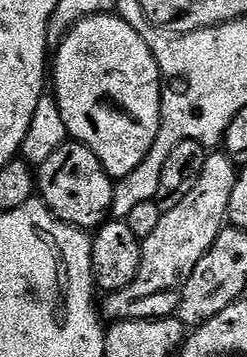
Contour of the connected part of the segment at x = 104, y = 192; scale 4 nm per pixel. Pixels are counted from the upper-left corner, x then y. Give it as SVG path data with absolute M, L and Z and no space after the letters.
M67 141L36 171L36 191L54 218L83 229L97 229L111 218L115 180L100 165L96 153L83 143Z

